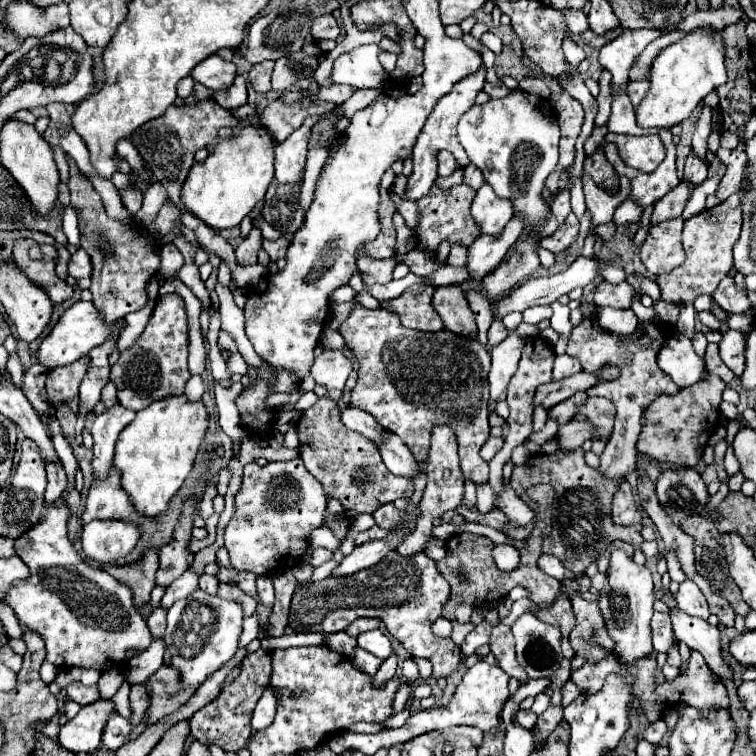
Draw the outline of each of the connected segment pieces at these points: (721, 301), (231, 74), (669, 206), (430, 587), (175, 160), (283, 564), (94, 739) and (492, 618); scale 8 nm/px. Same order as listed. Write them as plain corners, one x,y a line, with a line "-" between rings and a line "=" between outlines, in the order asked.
725,278
725,280
719,284
719,288
715,290
713,298
715,298
715,302
717,302
727,314
741,314
741,312
747,312
749,306
751,306
747,294
735,286
733,278
=
213,54
195,66
191,76
195,82
207,86
209,90
225,90
235,80
235,64
225,62
223,58
=
681,180
677,188
673,188
669,194
665,194
665,196
655,204
655,210
653,210
653,216
651,216
651,224
681,216
681,212
683,212
683,208
685,208
687,200
691,198
693,190
695,190
695,184
693,184
693,182
=
389,552
377,566
371,566
369,570
359,570
357,574
349,578
325,578
321,582
311,582
307,586
301,586
295,590
289,610
289,626
295,632
341,632
345,630
353,620
357,618
381,618
389,630
391,636
395,636
405,650
415,658
429,658
433,662
433,678
447,678
451,672
455,672
461,666
461,650
453,644
451,638
437,638
431,632
431,624
435,618
441,616
445,602
449,600
449,582
439,574
435,568
435,562
421,554
415,554
411,558
403,558
399,552
=
213,98
191,104
191,106
169,106
169,110
161,118
153,118
145,122
145,126
139,126
131,134
131,142
139,150
143,162
147,168
155,174
155,178
167,188
169,200
179,206
181,202
181,186
193,166
193,154
199,148
209,148
209,144
215,142
217,130
221,126
237,126
237,118
229,114
229,110
221,108
=
301,458
267,466
247,464
241,490
235,494
235,514
223,534
231,566
253,574
271,574
301,564
309,534
325,520
327,500
321,482
305,470
=
103,698
89,706
81,706
79,714
61,726
61,742
67,742
67,750
71,752
97,752
105,722
109,714
115,712
115,704
=
487,612
487,620
489,622
495,622
495,628
491,632
491,638
489,638
489,648
491,648
491,654
497,658
499,666
513,678
517,680
525,680
527,674
521,670
517,658
515,658
515,638
513,638
513,632
509,626
503,626
499,620
499,616
493,612

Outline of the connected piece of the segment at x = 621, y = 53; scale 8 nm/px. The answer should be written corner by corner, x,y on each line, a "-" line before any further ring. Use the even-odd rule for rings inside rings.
623,30
617,40
611,40
601,48
599,62
613,74
613,90
627,86
633,58
637,58
637,54
641,54
641,50
645,50
645,46
659,36
659,30

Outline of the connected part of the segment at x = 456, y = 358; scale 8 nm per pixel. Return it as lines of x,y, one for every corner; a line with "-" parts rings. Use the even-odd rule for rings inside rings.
355,306
349,318
339,328
341,336
345,338
345,346
349,346
359,362
357,372
357,386
351,392
351,406
361,408
375,416
375,420
389,432
397,434
413,452
415,460
421,464
427,460
429,452
429,438
431,428
435,424
449,424
453,426
459,438
459,458
463,476
473,480
475,484
483,484
489,478
489,466
479,456
481,446
489,438
489,424
487,424
487,400
489,400
489,368
491,356
489,350
475,338
459,336
447,328
437,332
421,332
403,328
397,314
391,310
367,310
363,306

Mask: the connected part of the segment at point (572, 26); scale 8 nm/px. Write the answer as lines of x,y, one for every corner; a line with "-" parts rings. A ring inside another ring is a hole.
565,10
565,20
567,20
567,26
569,26
569,32
573,32
575,36
589,30
587,14
583,10

